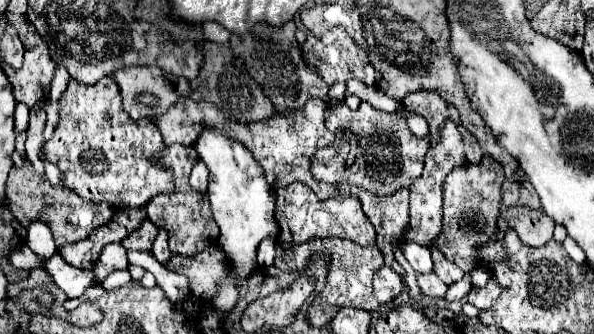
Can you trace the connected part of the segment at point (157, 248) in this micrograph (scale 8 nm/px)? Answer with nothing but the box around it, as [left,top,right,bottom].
[152,229,170,263]

